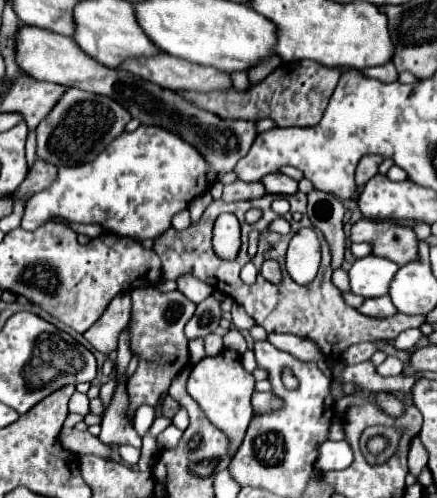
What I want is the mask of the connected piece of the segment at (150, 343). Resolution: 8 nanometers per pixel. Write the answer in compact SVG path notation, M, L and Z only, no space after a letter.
M138 288L134 292L130 292L132 296L132 314L130 314L130 322L128 322L128 334L130 334L130 350L132 354L138 356L138 368L132 374L132 378L128 380L128 418L136 416L136 410L146 404L152 408L158 408L160 400L168 394L168 388L172 384L172 380L188 366L188 338L184 336L184 326L186 322L192 318L196 304L190 302L182 292L160 292L156 288Z

